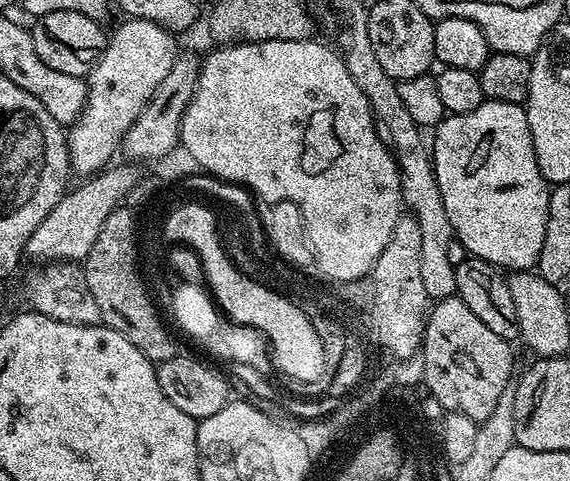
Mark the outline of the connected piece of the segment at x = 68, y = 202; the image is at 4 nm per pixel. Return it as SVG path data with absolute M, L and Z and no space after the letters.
M122 167L119 171L103 170L93 177L82 181L75 191L66 191L62 199L40 221L40 225L26 242L25 254L38 261L82 261L92 249L104 221L125 200L126 194L140 178L139 172L129 171Z

